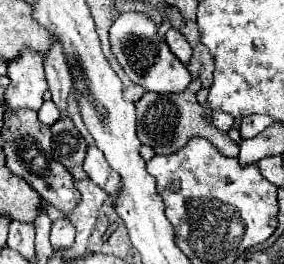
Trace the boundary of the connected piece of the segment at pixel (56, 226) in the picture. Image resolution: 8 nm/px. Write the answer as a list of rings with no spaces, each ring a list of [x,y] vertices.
[[[59,218],[51,226],[51,244],[53,248],[69,248],[75,240],[75,228],[67,218]]]

